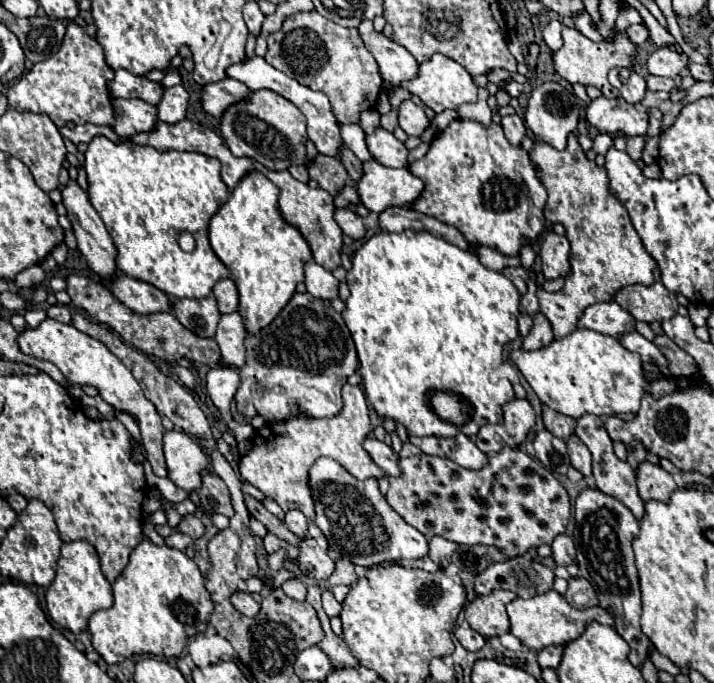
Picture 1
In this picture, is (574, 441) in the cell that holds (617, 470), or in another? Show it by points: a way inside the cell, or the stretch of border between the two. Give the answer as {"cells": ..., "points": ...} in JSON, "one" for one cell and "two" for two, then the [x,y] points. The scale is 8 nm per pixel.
{"cells":"two","points":[[575,434],[578,435],[580,439],[582,439],[584,445],[588,447],[590,453],[592,454],[592,481]]}

